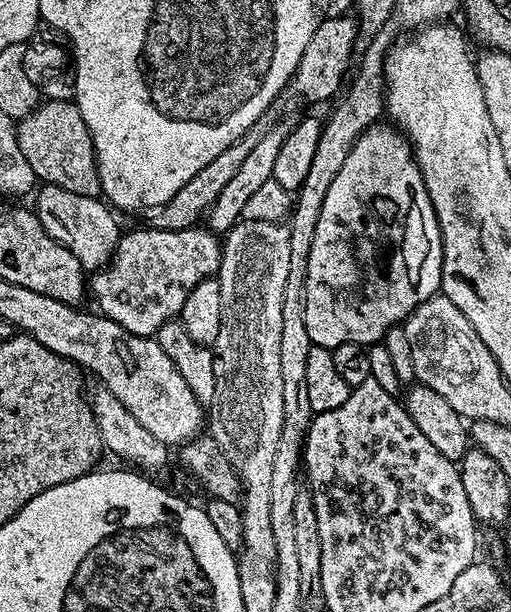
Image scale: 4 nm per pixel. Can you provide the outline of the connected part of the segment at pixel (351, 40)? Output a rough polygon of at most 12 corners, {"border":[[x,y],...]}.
{"border":[[356,18],[322,19],[283,99],[332,100],[353,55]]}

